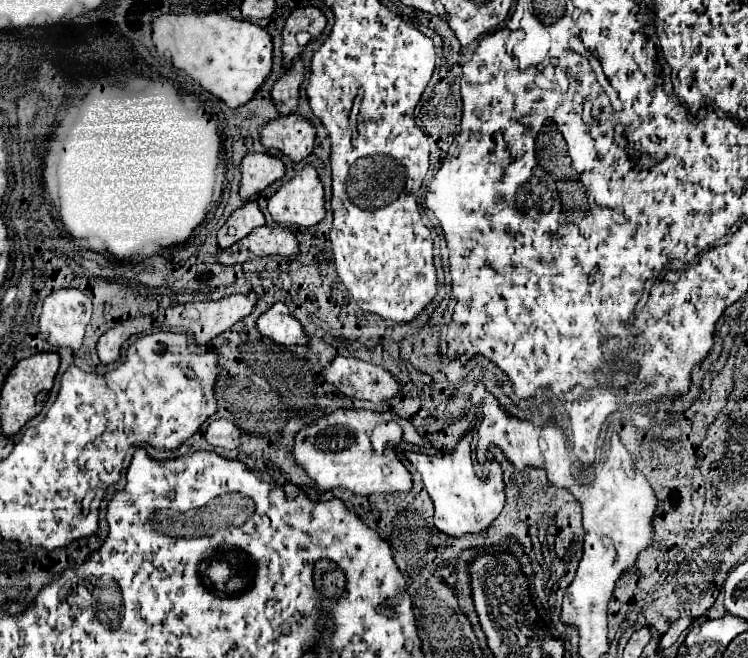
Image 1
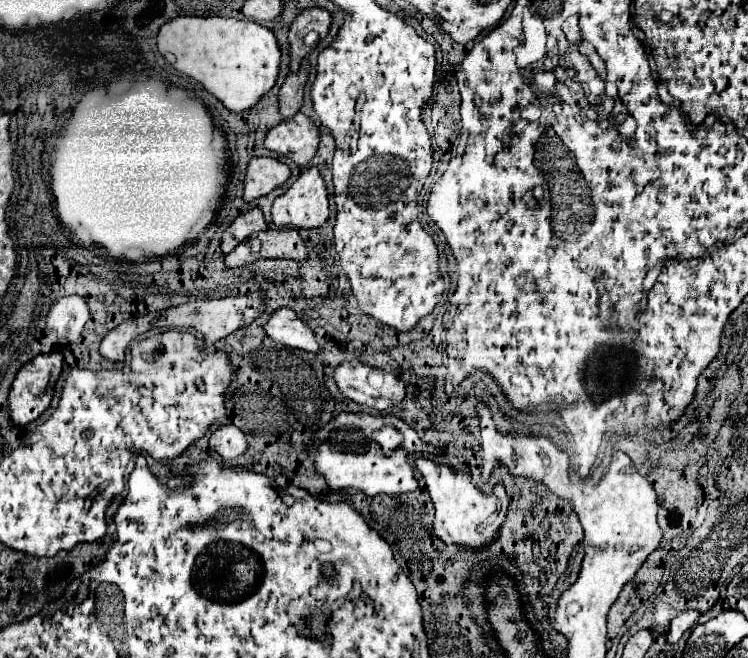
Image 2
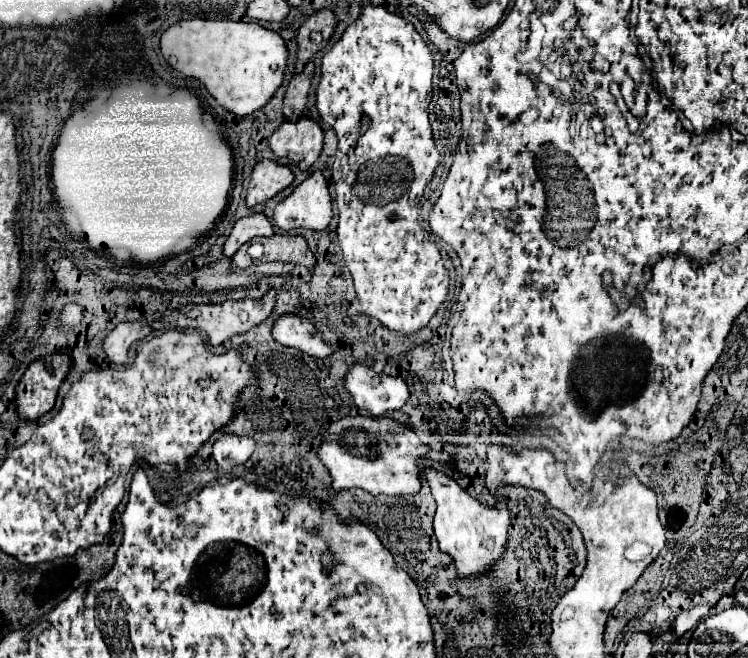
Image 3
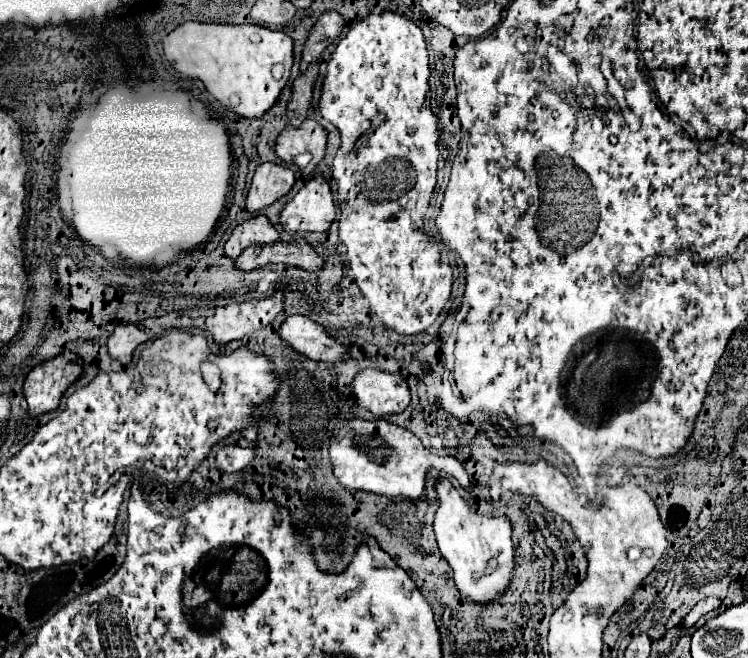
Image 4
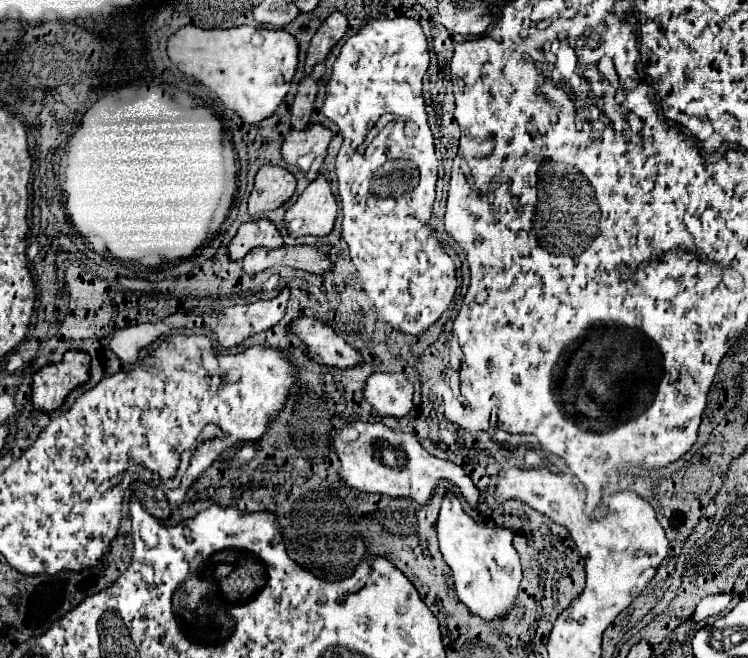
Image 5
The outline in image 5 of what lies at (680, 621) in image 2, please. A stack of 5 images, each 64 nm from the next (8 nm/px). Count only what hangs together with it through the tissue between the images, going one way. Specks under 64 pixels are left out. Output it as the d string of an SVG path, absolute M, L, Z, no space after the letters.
M722 592L722 594L714 594L714 596L706 596L700 604L698 604L698 608L696 608L696 612L694 612L694 620L696 622L702 622L702 620L706 620L708 616L716 616L716 614L720 614L728 604L730 604L730 600L732 600L732 592Z

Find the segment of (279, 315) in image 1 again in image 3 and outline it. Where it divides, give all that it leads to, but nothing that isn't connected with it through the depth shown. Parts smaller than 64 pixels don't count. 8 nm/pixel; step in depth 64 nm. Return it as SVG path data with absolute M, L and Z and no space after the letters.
M286 314L276 320L272 326L272 336L290 348L296 348L314 358L326 358L332 354L332 348L322 340L320 332L302 316Z

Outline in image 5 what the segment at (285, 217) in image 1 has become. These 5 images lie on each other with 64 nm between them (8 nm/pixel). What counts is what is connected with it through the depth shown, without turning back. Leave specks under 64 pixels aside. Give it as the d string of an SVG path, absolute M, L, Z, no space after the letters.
M320 174L300 194L296 204L286 212L286 228L292 238L298 236L328 236L338 216L336 200L330 192L330 184Z

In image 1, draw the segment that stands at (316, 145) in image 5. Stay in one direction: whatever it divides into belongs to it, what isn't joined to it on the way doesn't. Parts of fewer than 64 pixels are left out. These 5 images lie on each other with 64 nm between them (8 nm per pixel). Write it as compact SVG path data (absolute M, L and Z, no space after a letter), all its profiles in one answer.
M300 114L276 118L262 128L260 142L264 148L276 148L292 162L302 162L312 154L316 128Z

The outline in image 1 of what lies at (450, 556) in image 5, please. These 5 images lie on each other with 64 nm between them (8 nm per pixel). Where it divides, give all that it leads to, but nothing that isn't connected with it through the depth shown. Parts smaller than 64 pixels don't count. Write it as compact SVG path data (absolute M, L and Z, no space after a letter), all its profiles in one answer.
M472 434L464 436L452 454L442 454L442 456L426 456L420 452L406 452L406 458L420 472L424 486L434 502L436 530L450 536L450 538L460 538L464 534L484 532L498 518L498 514L504 508L502 470L496 462L492 462L490 476L486 480L478 478L474 472L472 456L470 456L470 440L472 440Z

